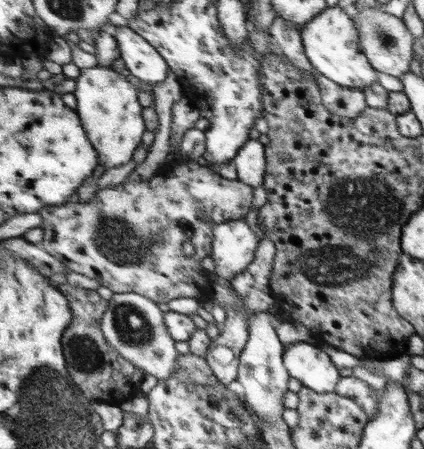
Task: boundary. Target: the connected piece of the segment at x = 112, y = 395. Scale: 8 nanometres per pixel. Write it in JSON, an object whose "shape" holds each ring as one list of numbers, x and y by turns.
{"shape":[[63,282,58,286,67,298,74,317,70,328,63,335,62,343,66,353,67,368,87,399,93,402,103,402,112,406,121,406,133,399,141,390,146,372,130,360,120,356,107,342,101,329,101,322,110,301,103,298,96,290,73,287]]}

